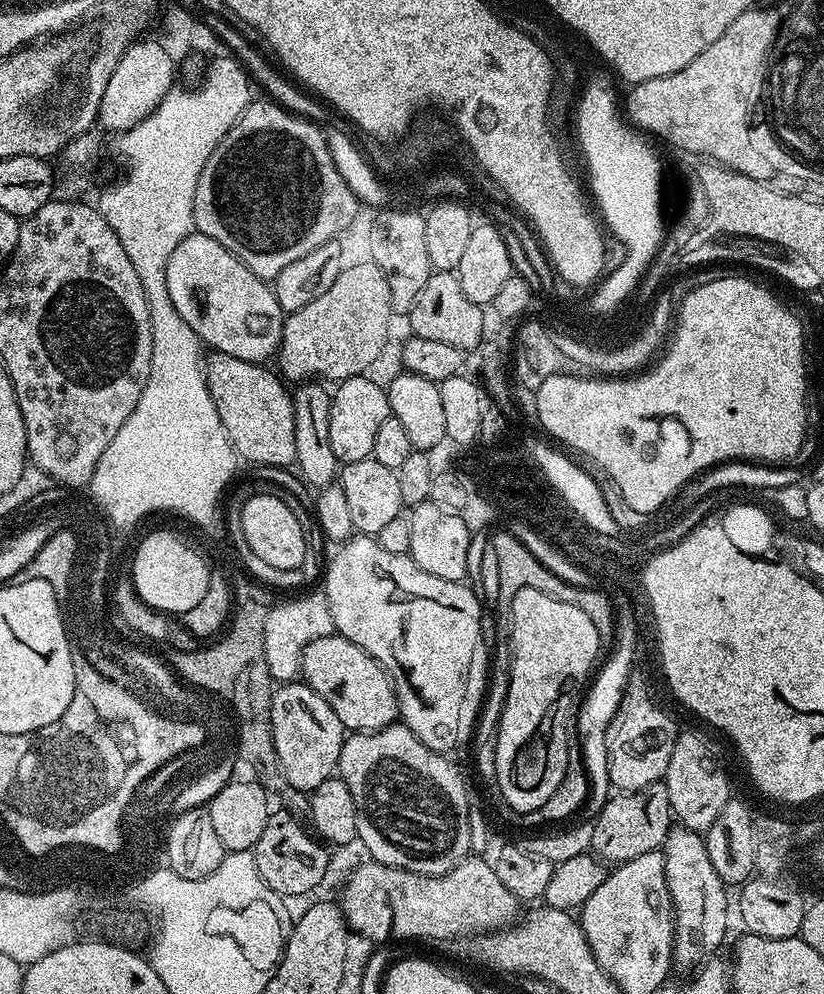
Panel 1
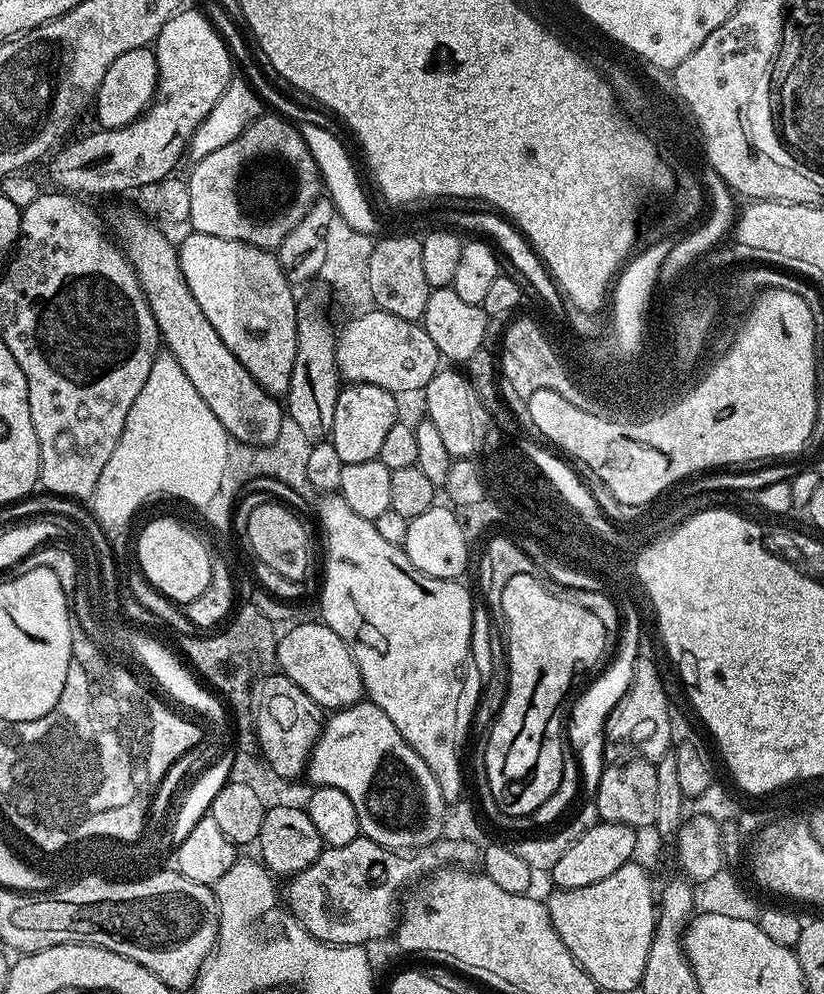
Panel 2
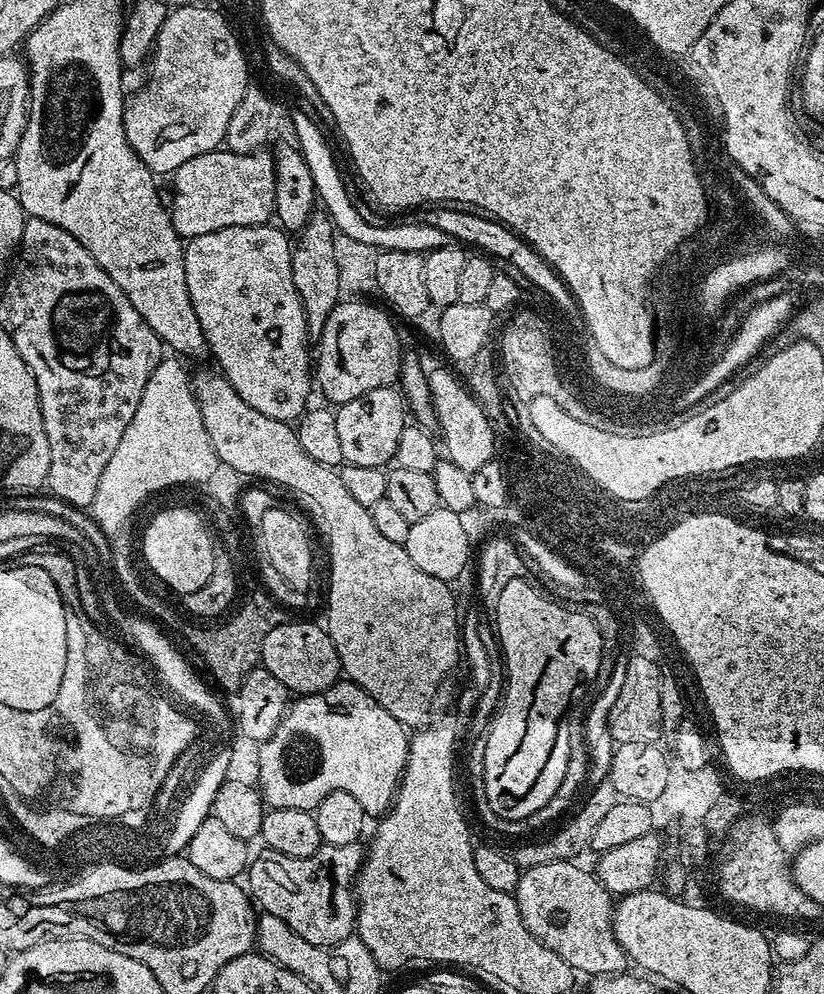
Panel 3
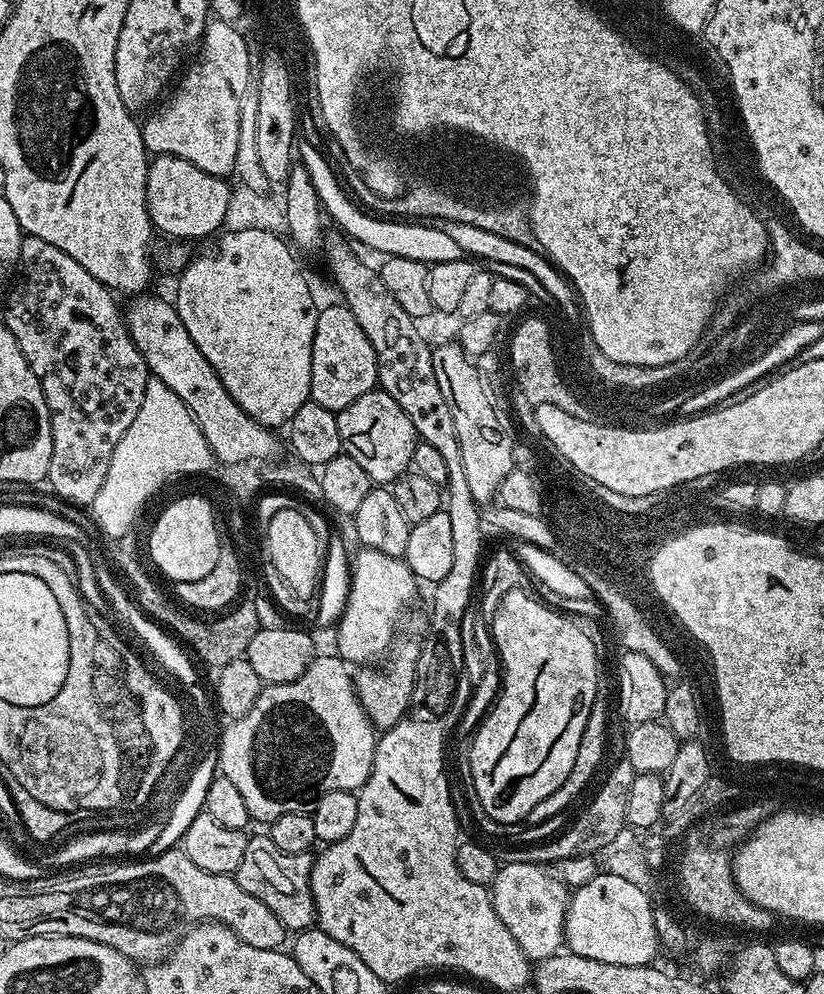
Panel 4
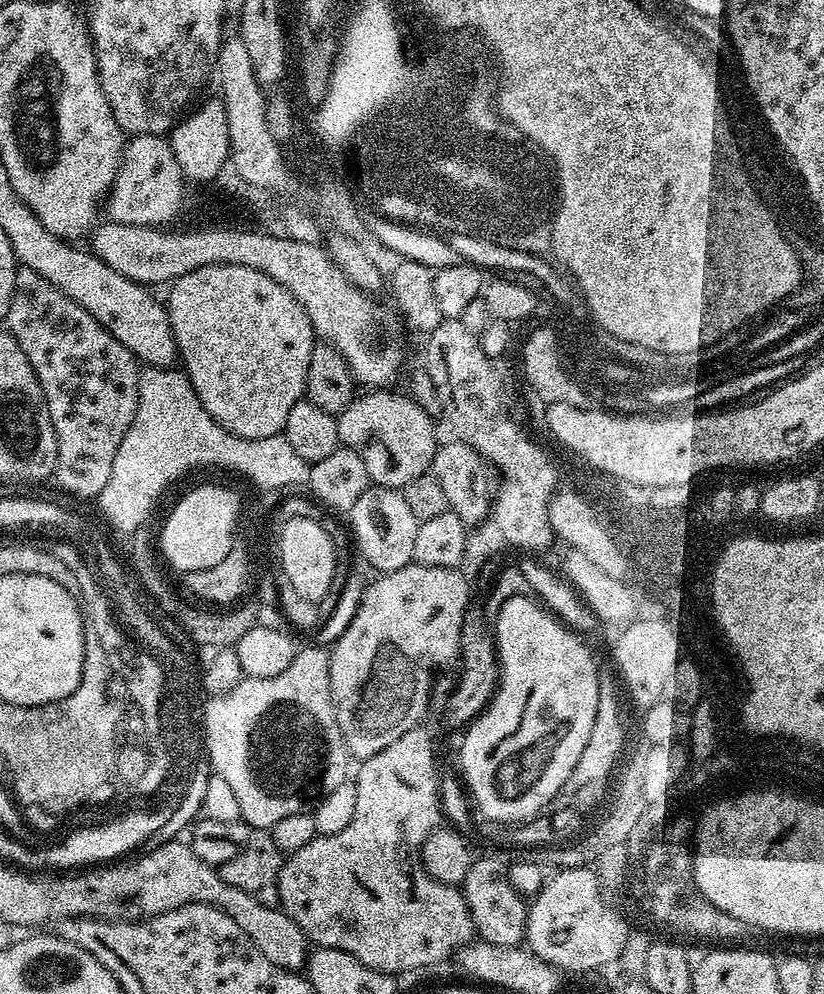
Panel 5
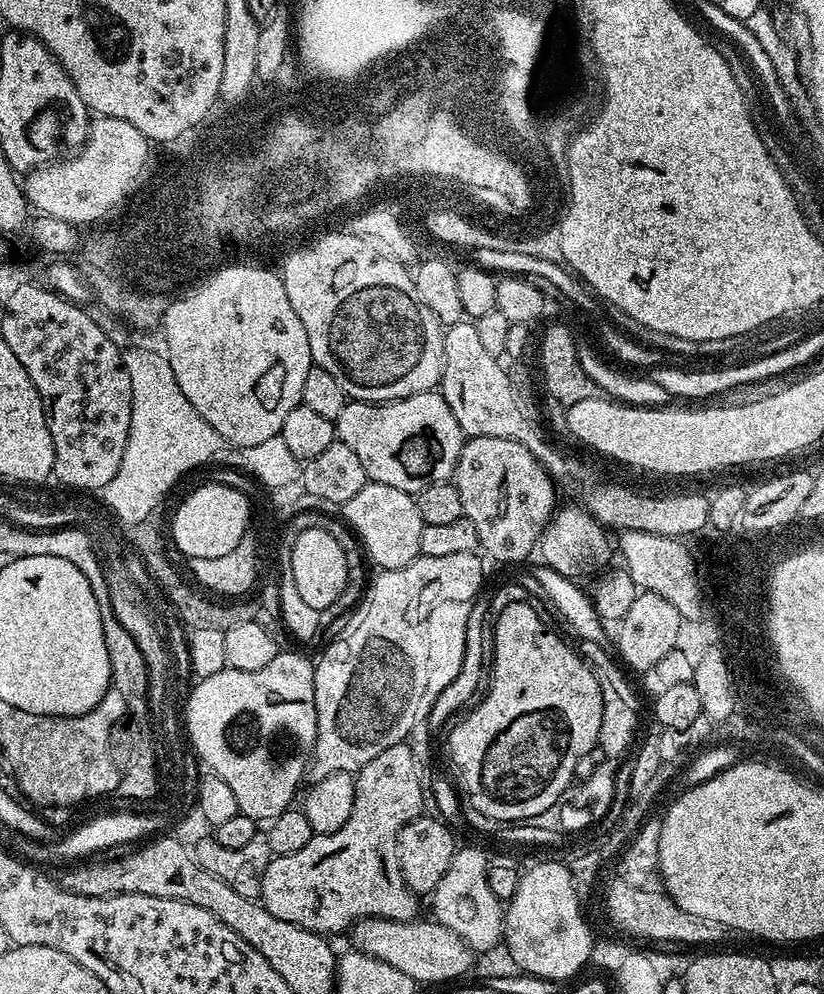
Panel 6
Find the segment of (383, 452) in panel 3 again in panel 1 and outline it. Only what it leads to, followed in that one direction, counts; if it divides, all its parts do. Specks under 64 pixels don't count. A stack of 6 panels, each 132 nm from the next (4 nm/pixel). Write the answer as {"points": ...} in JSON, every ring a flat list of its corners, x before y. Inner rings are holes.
{"points":[[371,375,351,376,339,381,331,393,329,406,330,446,341,465,369,459,378,439,378,430,388,417,388,393,383,383,371,380]]}

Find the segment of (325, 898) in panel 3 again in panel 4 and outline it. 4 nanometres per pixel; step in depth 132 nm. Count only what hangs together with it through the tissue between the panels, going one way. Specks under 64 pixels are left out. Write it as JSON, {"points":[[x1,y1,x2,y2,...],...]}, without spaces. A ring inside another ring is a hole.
{"points":[[267,834,249,835,246,842,246,855,242,858,235,872,238,886,246,890,246,894,258,898,262,906,274,910,274,914,284,923,285,929,299,934,305,928,313,927,316,918,316,907,312,898,310,874,312,873,312,852,302,854,286,854,286,850,278,850,274,842,270,842]]}

